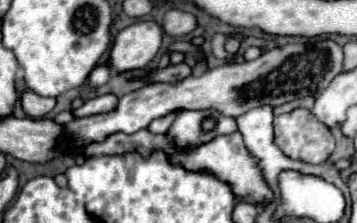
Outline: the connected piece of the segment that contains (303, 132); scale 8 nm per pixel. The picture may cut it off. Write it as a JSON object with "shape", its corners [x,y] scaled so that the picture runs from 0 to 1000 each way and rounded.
{"shape":[[[821,489],[810,507],[776,516],[765,534],[765,641],[815,713],[838,713],[849,731],[894,740],[938,677],[938,614],[916,561],[899,561],[877,498],[866,489]]]}

